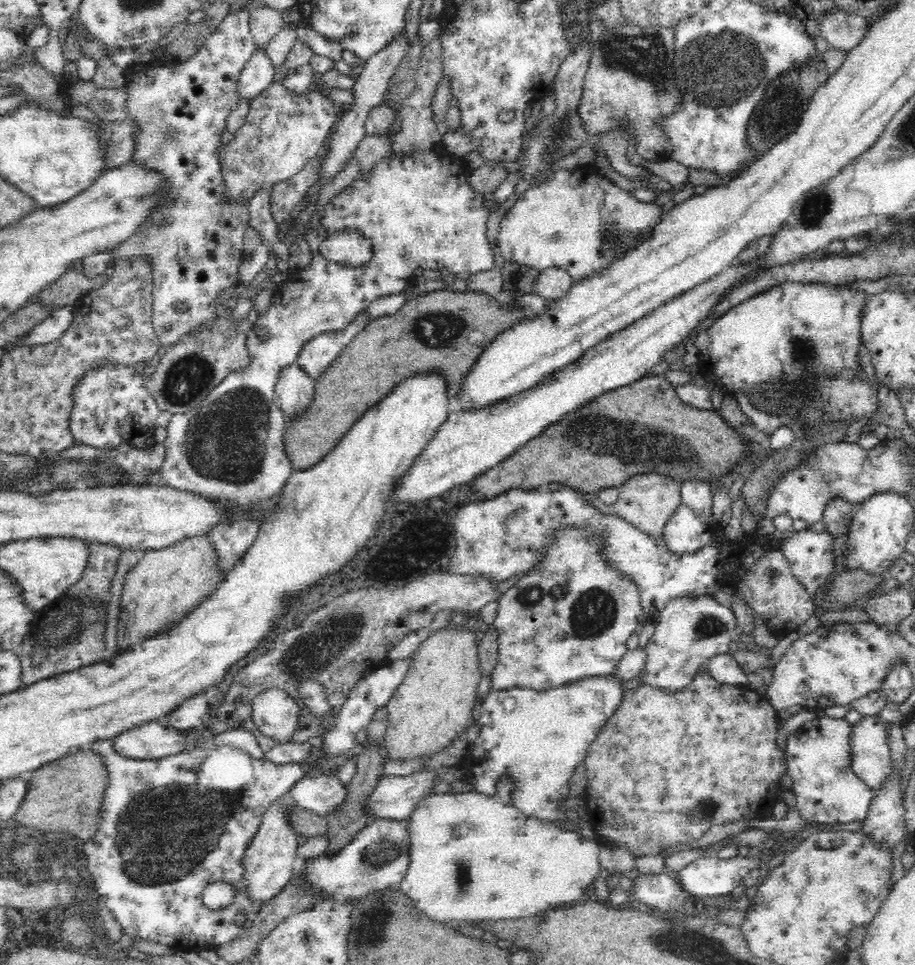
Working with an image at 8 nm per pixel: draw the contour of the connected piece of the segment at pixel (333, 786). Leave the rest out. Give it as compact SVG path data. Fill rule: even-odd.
M306 774L301 779L296 782L289 794L296 805L323 817L335 811L348 794L345 785L336 776L322 774L311 778Z

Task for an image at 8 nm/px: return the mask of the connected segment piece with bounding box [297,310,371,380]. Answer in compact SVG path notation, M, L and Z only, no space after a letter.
M364 310L356 314L356 318L352 318L352 322L344 328L312 337L304 343L297 358L300 367L307 370L312 379L316 380L326 370L326 366L340 354L340 350L344 350L344 347L370 322L371 317L367 310Z

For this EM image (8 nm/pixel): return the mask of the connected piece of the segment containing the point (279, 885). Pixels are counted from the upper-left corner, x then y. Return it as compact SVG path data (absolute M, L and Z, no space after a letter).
M280 798L268 806L259 829L244 851L243 890L245 897L257 904L263 905L264 902L271 901L280 894L281 890L284 890L284 886L290 882L294 874L294 867L298 862L297 835L288 824L287 804L283 802L283 799Z

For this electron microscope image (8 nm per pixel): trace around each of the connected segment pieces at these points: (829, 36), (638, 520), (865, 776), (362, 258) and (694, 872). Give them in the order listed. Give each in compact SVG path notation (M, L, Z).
M836 6L817 18L819 36L826 39L828 48L848 52L860 44L860 39L869 29L864 19Z
M652 471L637 474L628 478L620 486L619 500L616 506L610 506L608 512L618 518L632 524L635 528L648 534L660 536L668 524L668 518L672 518L673 511L681 503L681 482L664 473Z
M866 715L854 726L852 769L873 790L880 790L889 771L892 770L891 749L886 735L888 723L882 723L877 715Z
M341 231L334 234L320 248L323 259L332 260L348 267L358 267L372 258L372 243L358 231Z
M716 854L686 864L676 874L681 891L694 898L708 898L729 894L742 884L747 872L758 868L762 856L736 856L721 860Z

